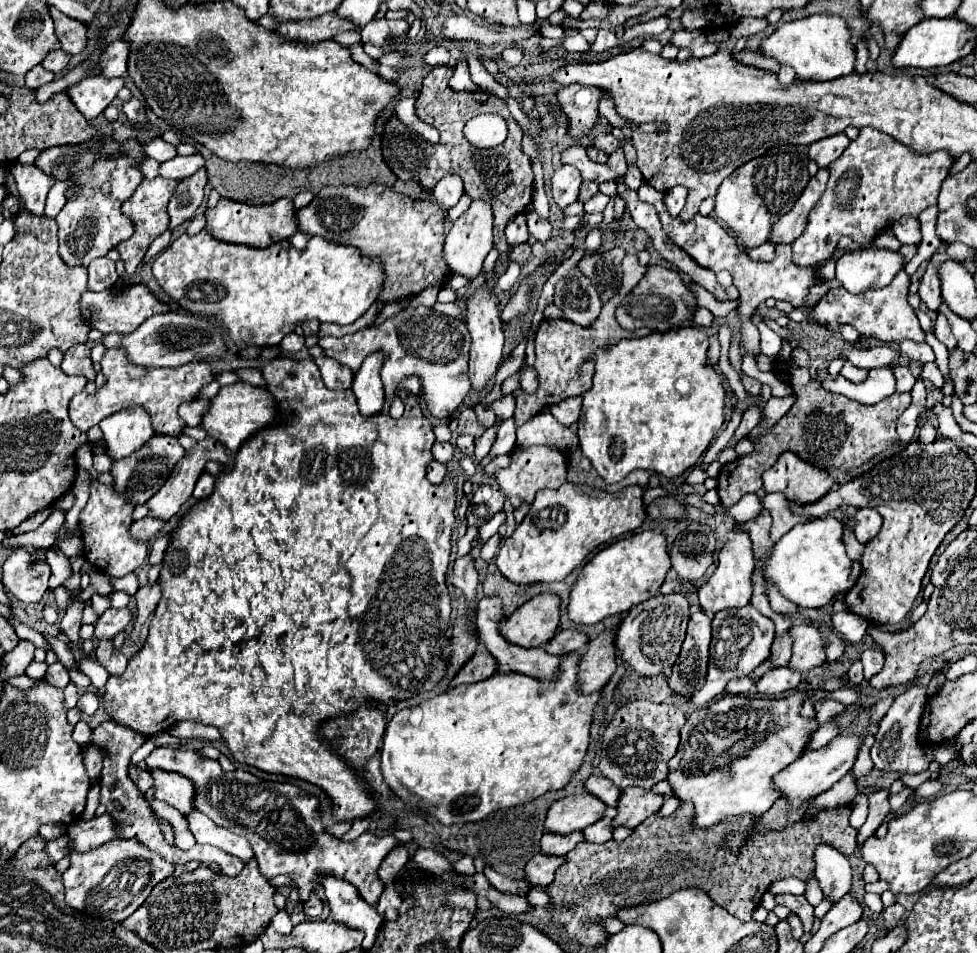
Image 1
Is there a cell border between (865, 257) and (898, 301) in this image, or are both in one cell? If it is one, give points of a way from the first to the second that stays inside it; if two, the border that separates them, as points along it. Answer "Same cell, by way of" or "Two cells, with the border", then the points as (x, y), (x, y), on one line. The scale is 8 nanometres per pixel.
Two cells, with the border (841, 287), (844, 287), (852, 294), (864, 294), (864, 292), (870, 290), (879, 290), (888, 286), (895, 278), (895, 275), (903, 269)

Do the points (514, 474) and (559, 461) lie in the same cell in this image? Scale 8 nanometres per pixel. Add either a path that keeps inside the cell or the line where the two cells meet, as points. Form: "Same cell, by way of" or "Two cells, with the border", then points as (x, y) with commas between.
Same cell, by way of (525, 454)

